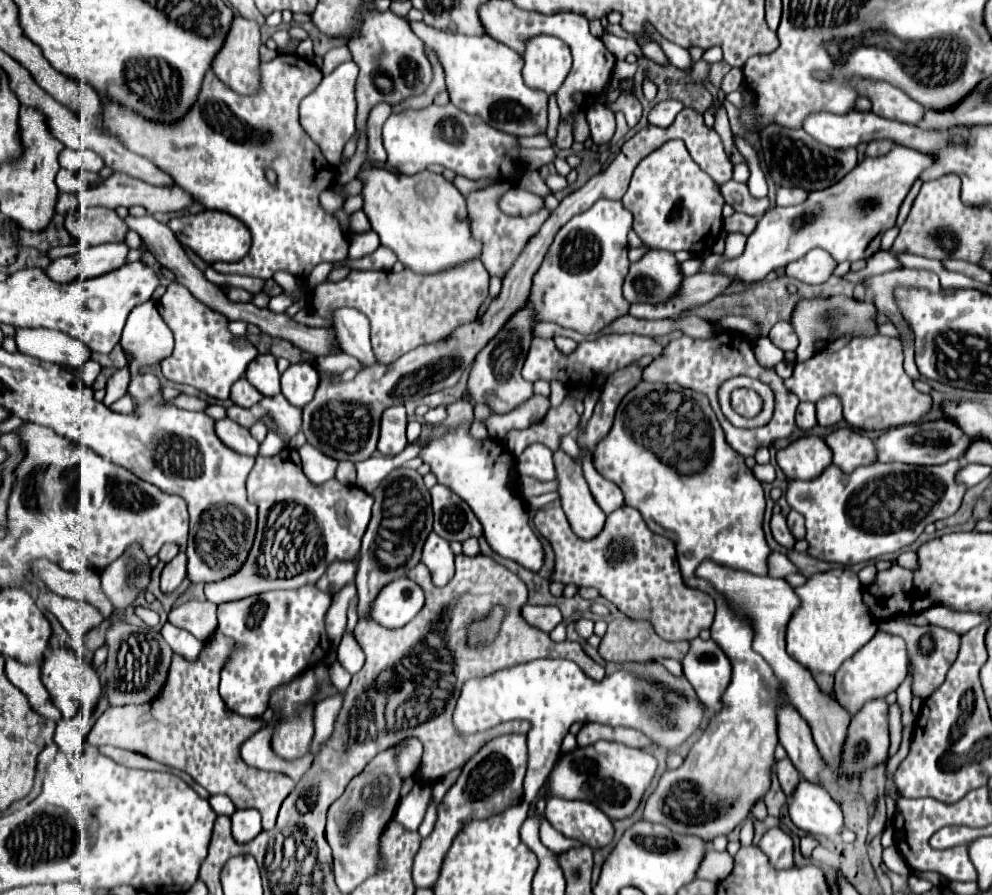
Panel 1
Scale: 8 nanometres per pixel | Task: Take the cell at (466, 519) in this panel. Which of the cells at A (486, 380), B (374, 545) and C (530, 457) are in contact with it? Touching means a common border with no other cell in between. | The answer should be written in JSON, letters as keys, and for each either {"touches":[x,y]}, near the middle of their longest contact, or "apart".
{"A":"apart","B":{"touches":[431,509]},"C":"apart"}

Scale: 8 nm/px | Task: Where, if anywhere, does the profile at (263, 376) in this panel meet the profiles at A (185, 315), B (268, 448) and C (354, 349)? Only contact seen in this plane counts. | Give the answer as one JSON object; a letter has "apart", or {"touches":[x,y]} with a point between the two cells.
{"A":{"touches":[250,363]},"B":"apart","C":"apart"}

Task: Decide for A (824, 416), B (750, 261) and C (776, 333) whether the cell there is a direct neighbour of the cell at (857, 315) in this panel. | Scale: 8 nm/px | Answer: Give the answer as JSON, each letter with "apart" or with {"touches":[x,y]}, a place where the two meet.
{"A":"apart","B":"apart","C":{"touches":[793,330]}}

